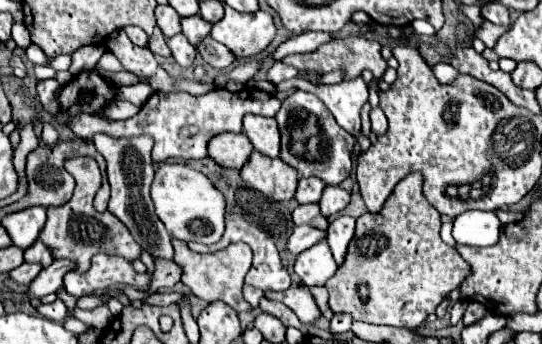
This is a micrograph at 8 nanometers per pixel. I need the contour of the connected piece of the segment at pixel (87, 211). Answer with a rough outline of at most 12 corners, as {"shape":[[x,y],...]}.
{"shape":[[93,158],[65,160],[77,186],[47,208],[41,230],[53,258],[85,272],[99,252],[135,260],[141,246],[111,212],[93,208]]}

